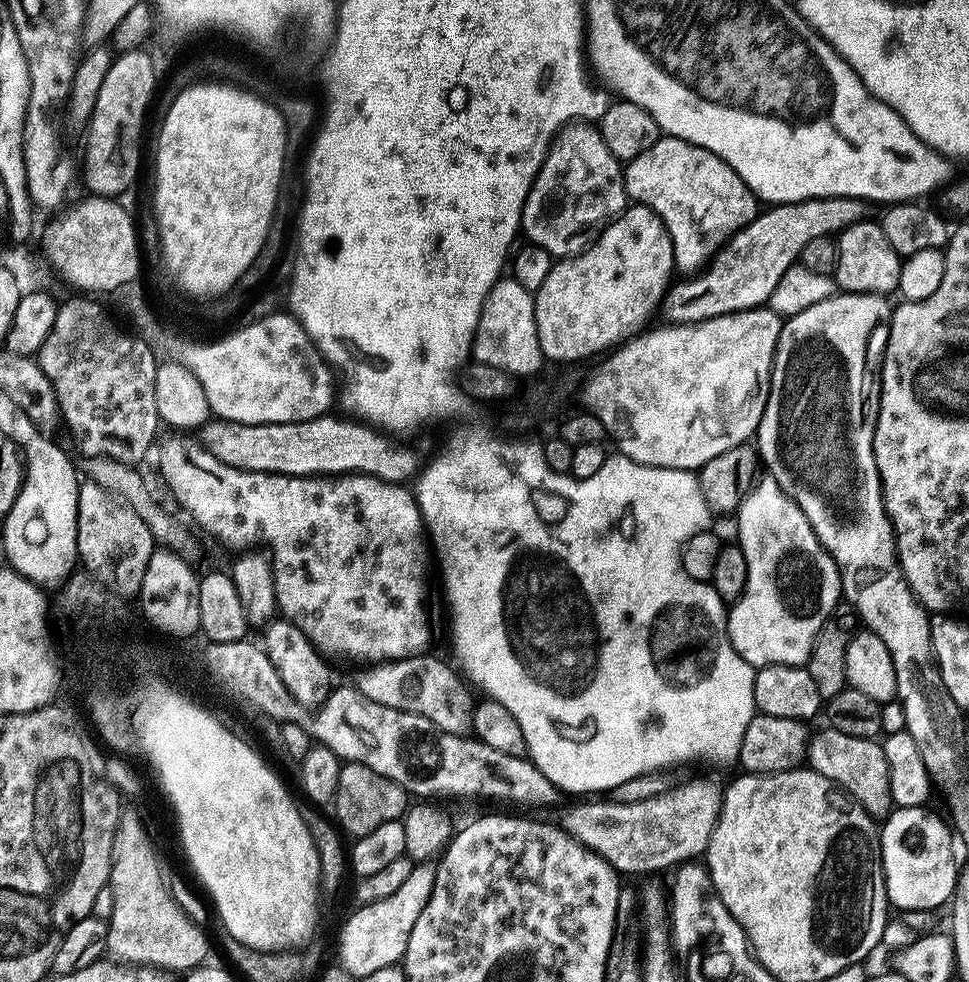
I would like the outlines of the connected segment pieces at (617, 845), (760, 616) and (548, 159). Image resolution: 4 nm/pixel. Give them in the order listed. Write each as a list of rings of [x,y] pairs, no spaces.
[[[688,780],[677,788],[669,787],[657,796],[633,804],[580,804],[564,816],[562,827],[568,835],[580,844],[585,844],[593,852],[599,853],[617,873],[640,872],[643,868],[668,868],[703,857],[708,850],[708,843],[720,820],[720,811],[724,805],[724,788],[712,780]]]
[[[761,479],[741,502],[739,516],[738,543],[746,554],[748,581],[744,595],[731,605],[728,613],[730,642],[738,655],[756,670],[765,668],[767,664],[807,665],[816,635],[833,615],[832,607],[835,606],[836,599],[841,599],[840,571],[830,554],[818,542],[810,522],[796,503],[785,495],[776,480]]]
[[[568,122],[556,133],[556,139],[548,145],[542,166],[534,178],[520,215],[520,227],[527,243],[542,246],[553,258],[569,255],[572,239],[583,228],[599,225],[624,211],[630,197],[624,191],[624,169],[621,161],[610,154],[599,127],[592,122]]]

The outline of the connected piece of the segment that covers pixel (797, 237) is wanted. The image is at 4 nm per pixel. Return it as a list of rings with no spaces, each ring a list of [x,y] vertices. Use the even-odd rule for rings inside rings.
[[[815,196],[812,200],[799,200],[796,204],[777,204],[769,207],[767,209],[769,212],[761,211],[755,220],[751,220],[746,227],[740,232],[737,232],[728,244],[716,254],[714,261],[707,267],[706,271],[703,271],[697,278],[684,278],[684,281],[682,281],[681,284],[676,282],[669,287],[668,294],[665,296],[662,305],[662,312],[665,312],[665,314],[669,316],[667,319],[672,322],[677,322],[679,324],[699,324],[701,320],[709,320],[715,316],[725,316],[731,312],[747,312],[750,308],[758,308],[767,305],[773,290],[775,290],[775,287],[779,284],[779,280],[785,272],[787,272],[789,267],[795,265],[797,261],[801,259],[804,247],[810,242],[814,242],[814,238],[839,234],[843,232],[844,229],[849,228],[851,224],[857,224],[860,220],[865,219],[866,212],[864,212],[864,207],[866,207],[865,201],[859,196]]]

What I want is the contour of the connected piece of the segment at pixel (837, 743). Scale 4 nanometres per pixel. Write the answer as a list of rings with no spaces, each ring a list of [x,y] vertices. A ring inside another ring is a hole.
[[[825,727],[823,731],[817,736],[815,733],[808,744],[806,760],[812,771],[832,781],[857,804],[861,804],[869,816],[887,817],[893,811],[894,805],[890,790],[890,770],[883,747],[876,740],[850,738],[850,734],[842,734],[833,728]]]

